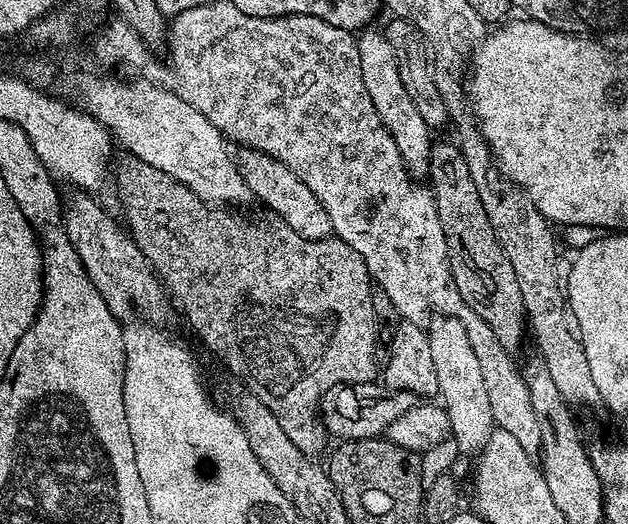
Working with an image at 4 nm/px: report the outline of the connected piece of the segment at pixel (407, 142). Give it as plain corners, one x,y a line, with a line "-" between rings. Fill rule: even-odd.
375,26
364,27
357,36
361,82
365,82
365,90
369,90
369,98
373,98
373,107
377,109
385,130
393,134
393,142
397,142
397,150
403,156
403,164
407,171
415,178
426,177
433,143
432,129
427,127
425,118
421,118
421,110
413,106
413,98
409,98
409,90
405,90
405,82
401,82
399,63
393,46
380,29
378,32
373,27

